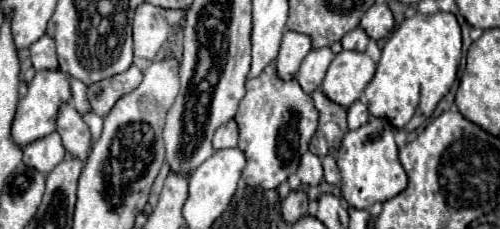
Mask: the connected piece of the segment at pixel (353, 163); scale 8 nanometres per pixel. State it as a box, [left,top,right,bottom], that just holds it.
[337,118,407,210]

